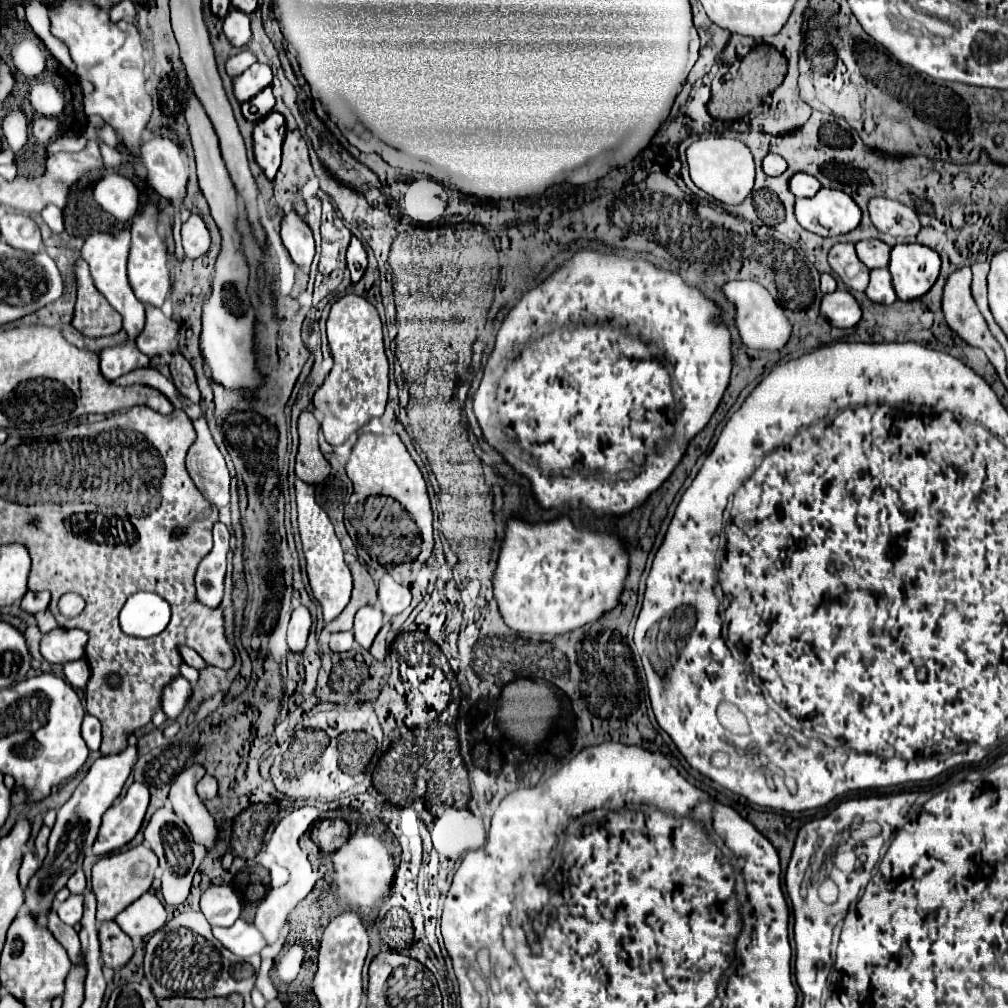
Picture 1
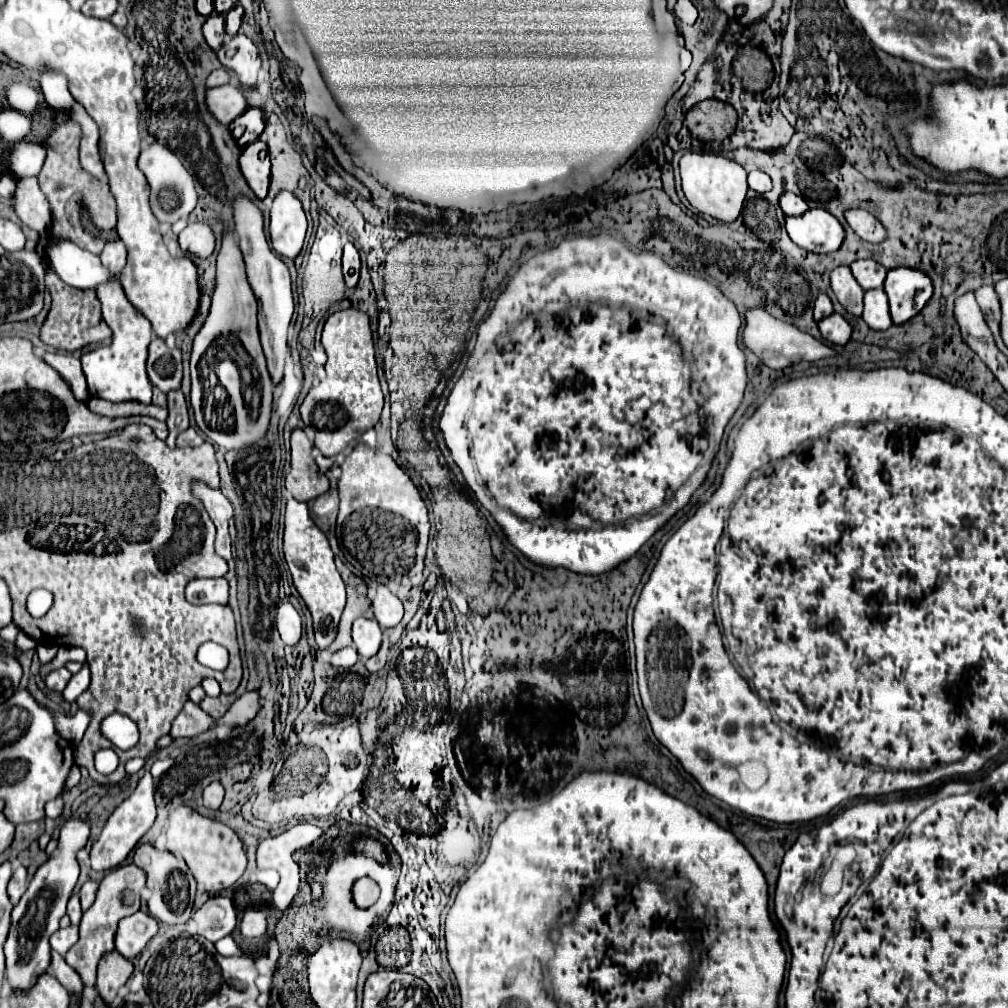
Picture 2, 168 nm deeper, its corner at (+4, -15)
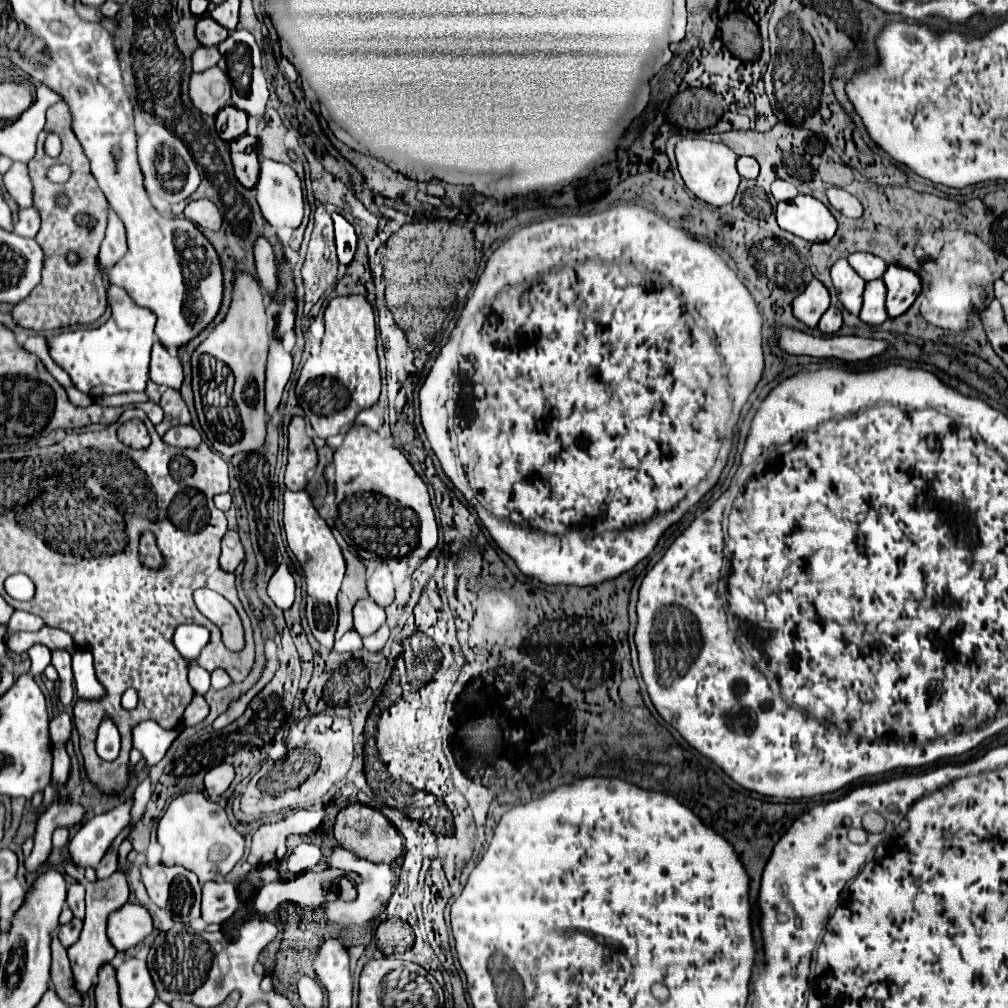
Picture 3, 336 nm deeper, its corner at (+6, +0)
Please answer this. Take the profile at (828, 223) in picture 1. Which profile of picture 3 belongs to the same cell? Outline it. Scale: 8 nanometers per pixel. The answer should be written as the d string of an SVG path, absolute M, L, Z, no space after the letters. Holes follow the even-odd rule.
M798 194L794 200L778 202L778 226L808 242L826 242L836 234L836 218L816 198Z

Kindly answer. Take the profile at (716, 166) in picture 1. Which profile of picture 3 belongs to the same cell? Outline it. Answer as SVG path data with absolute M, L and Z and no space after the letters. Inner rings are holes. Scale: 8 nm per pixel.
M684 138L676 144L676 160L684 184L696 198L712 206L726 206L734 200L740 184L740 174L736 170L738 156L732 152L732 148L724 146L722 142L710 142L704 138Z

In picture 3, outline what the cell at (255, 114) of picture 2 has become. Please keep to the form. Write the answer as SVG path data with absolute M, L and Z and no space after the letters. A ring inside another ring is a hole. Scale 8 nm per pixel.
M226 106L222 108L218 114L216 114L216 130L220 132L220 138L230 142L230 140L236 140L238 136L246 134L248 130L248 116L246 112L238 110L236 106ZM226 124L226 130L222 130L222 126Z

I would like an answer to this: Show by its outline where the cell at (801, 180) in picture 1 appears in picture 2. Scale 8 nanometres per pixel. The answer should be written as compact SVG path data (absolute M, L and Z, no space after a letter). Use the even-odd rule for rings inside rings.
M784 193L780 197L780 209L784 211L784 215L802 215L804 211L808 211L808 205L800 195Z

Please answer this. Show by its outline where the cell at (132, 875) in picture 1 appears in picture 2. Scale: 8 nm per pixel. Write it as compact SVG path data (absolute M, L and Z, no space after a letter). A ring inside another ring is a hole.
M120 865L112 869L100 883L94 905L84 913L80 923L80 941L66 953L66 963L78 971L84 987L94 987L96 967L102 955L114 951L114 935L118 921L140 909L140 889L144 887L146 875L136 865Z

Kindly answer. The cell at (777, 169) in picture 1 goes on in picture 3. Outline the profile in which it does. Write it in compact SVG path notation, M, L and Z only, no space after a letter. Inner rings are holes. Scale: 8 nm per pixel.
M740 156L738 158L738 172L742 178L756 178L760 172L760 166L754 158L750 156Z

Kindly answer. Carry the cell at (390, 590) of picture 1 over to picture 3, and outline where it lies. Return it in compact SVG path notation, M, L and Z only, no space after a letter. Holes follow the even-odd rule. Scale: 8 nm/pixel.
M376 568L374 574L368 578L368 594L376 604L382 608L390 606L394 600L394 582L388 568Z

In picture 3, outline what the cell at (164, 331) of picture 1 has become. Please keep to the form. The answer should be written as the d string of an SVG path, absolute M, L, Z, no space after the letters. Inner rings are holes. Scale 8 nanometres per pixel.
M158 340L152 346L152 360L150 360L150 380L162 388L176 388L180 390L182 384L182 362L176 354L164 348Z

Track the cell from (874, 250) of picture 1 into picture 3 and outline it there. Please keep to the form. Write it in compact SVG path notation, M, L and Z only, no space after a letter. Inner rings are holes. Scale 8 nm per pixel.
M854 252L848 256L848 262L866 282L874 278L882 278L882 274L886 272L886 262L868 252Z

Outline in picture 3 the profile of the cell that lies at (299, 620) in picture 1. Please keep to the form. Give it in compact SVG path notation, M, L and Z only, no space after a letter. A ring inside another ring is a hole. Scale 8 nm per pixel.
M286 564L278 566L274 576L268 582L268 596L280 610L290 610L294 604L294 578Z

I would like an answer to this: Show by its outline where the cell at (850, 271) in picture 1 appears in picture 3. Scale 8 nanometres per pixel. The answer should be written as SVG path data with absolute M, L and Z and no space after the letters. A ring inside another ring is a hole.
M846 258L838 260L832 266L832 282L836 288L836 296L842 302L846 310L852 314L860 314L862 308L862 292L864 292L864 280L854 272L854 268L848 264Z

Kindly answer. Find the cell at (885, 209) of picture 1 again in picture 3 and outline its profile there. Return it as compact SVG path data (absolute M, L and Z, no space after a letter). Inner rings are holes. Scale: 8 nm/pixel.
M828 188L828 200L830 204L840 210L842 214L846 214L848 218L862 218L864 216L864 206L860 204L860 200L852 194L848 194L842 188Z

